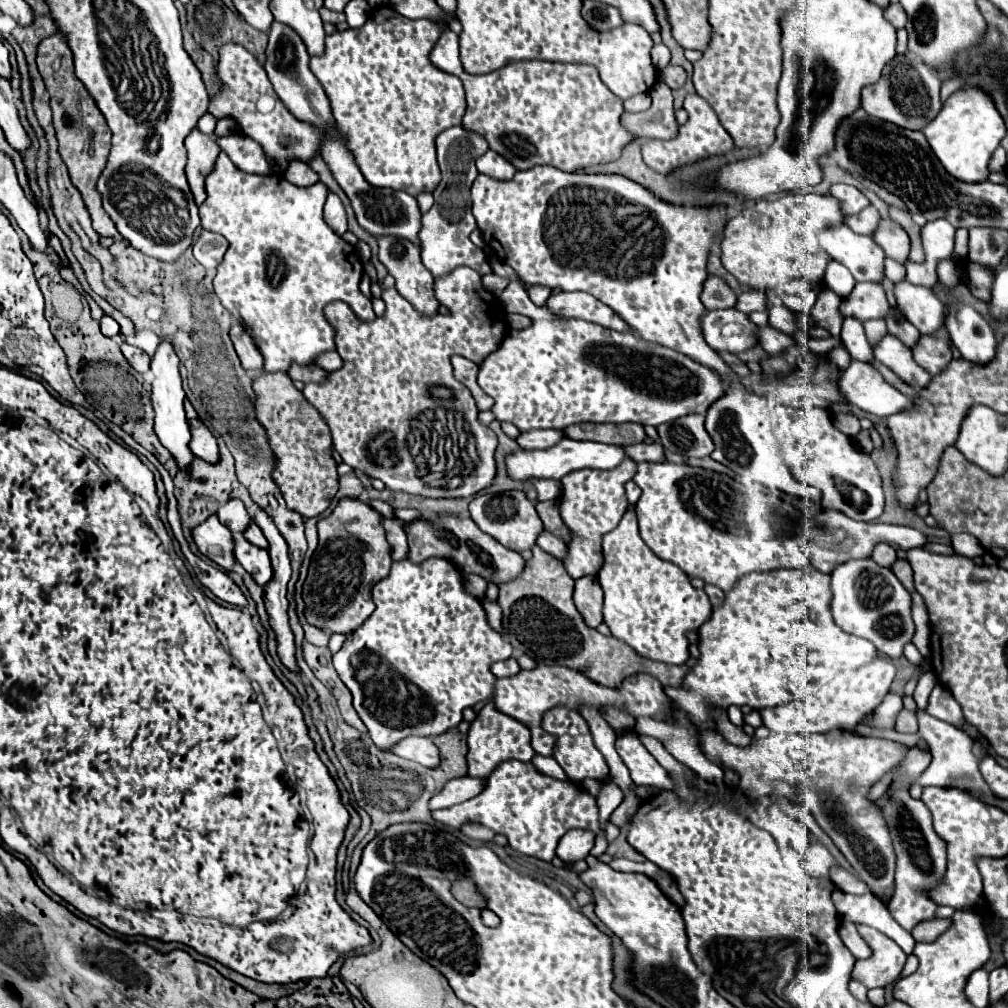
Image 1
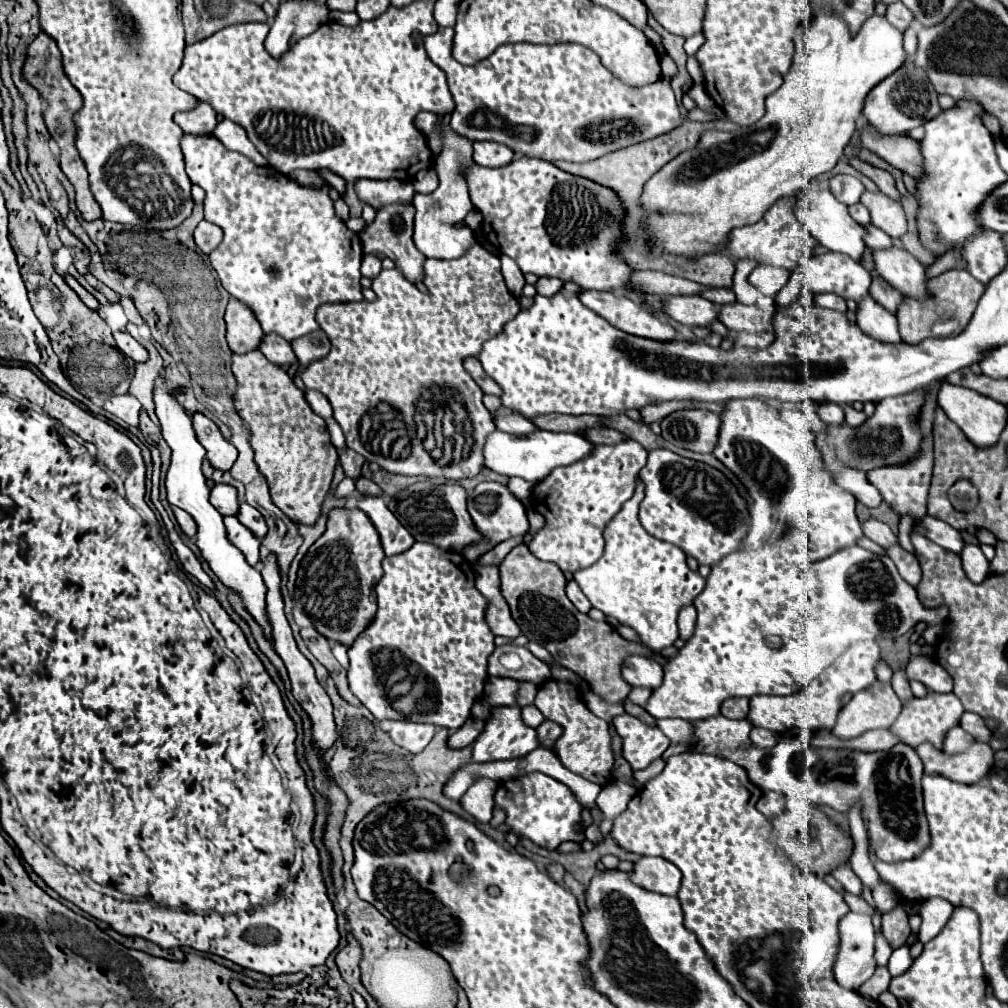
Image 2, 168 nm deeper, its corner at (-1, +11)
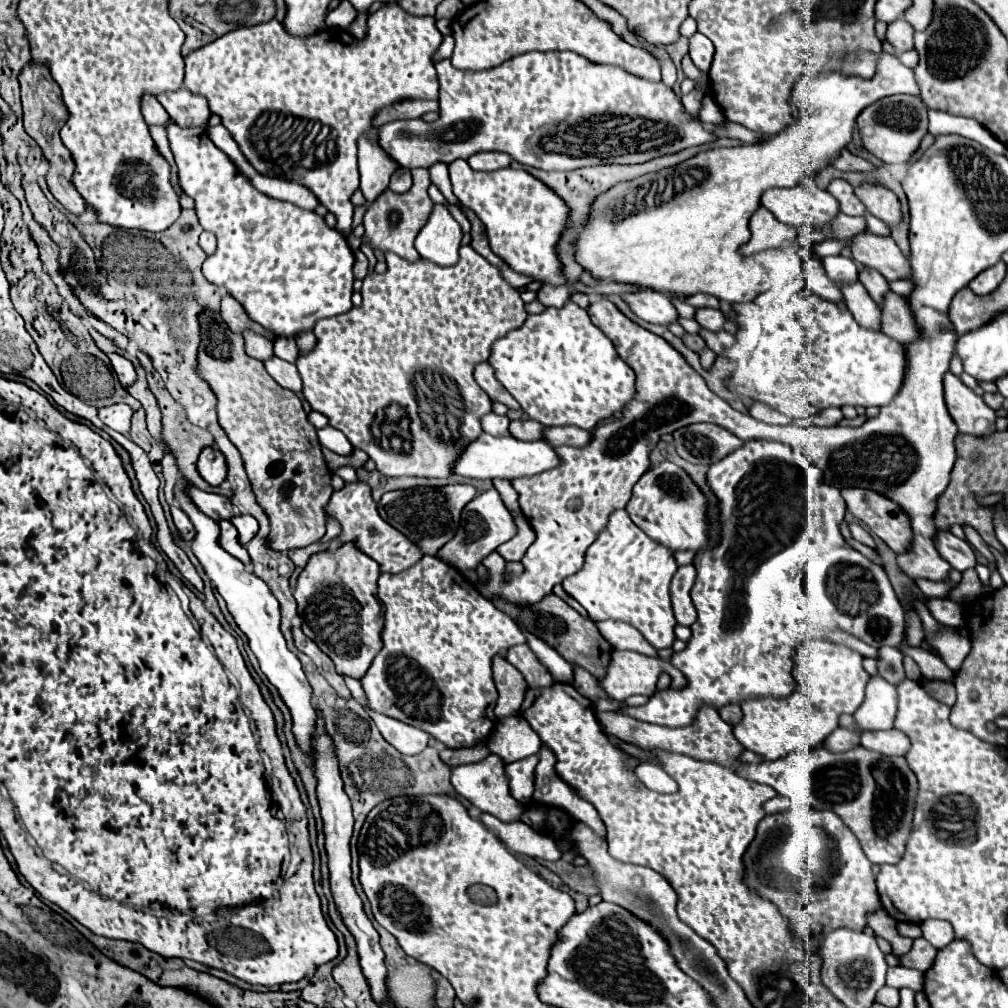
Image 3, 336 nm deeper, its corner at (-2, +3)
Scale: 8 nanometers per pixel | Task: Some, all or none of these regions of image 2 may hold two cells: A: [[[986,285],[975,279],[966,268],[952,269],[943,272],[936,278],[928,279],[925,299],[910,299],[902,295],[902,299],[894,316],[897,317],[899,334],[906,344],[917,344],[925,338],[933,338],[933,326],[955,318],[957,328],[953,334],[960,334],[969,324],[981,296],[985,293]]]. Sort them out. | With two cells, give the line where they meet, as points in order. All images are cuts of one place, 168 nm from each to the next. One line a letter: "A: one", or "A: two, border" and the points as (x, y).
A: one

